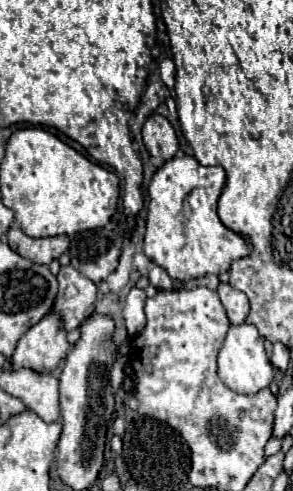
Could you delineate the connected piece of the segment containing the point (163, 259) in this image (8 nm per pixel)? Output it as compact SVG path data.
M174 156L166 160L152 176L152 182L148 186L150 204L146 218L144 252L152 262L166 268L170 278L184 282L188 278L198 278L204 274L222 274L230 270L230 264L234 260L250 254L250 246L242 240L242 236L228 230L216 214L216 202L224 184L226 184L226 172L222 166L202 166L194 156Z

